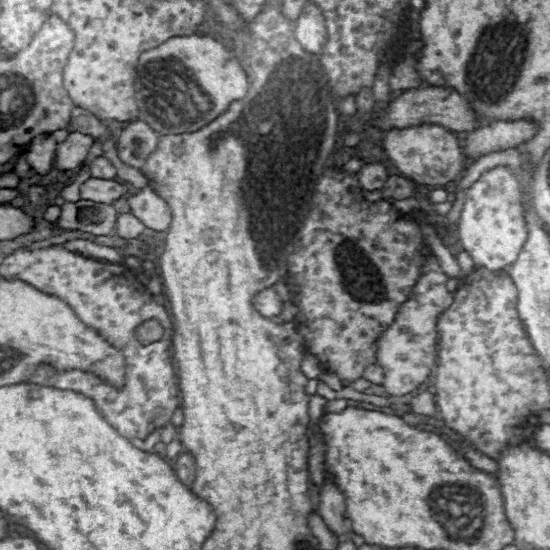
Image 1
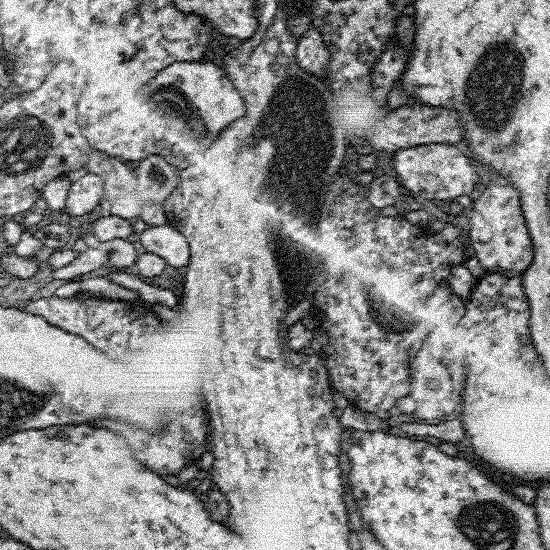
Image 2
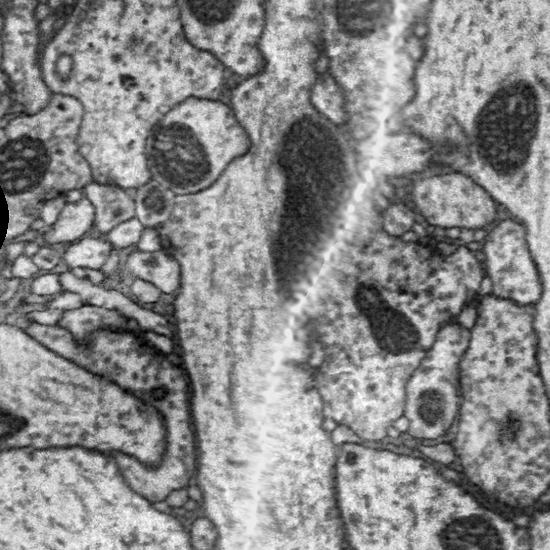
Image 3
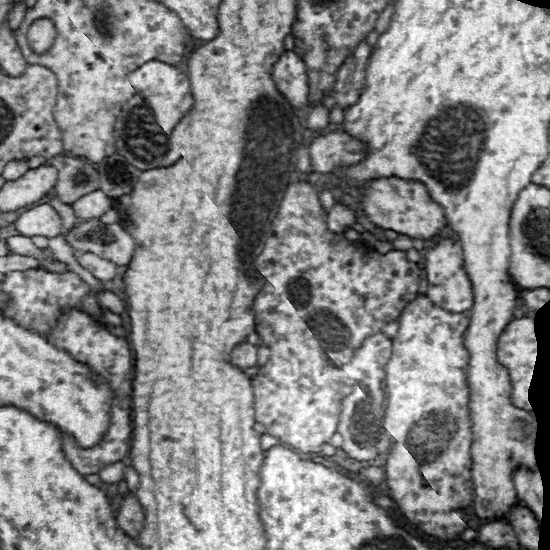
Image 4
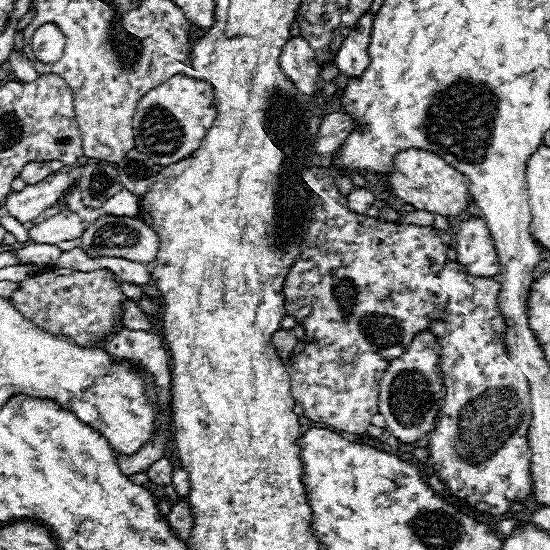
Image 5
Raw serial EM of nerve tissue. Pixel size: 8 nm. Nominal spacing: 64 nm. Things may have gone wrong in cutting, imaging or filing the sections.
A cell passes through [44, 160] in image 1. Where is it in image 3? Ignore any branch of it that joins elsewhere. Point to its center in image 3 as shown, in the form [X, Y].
[50, 212]

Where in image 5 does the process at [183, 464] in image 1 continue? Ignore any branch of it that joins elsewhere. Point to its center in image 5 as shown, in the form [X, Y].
[181, 519]

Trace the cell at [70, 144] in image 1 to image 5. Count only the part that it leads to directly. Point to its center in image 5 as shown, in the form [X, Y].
[36, 199]

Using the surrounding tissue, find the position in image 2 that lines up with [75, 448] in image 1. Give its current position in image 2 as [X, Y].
[107, 486]

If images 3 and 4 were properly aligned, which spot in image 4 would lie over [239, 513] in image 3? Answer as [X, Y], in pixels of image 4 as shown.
[164, 490]

